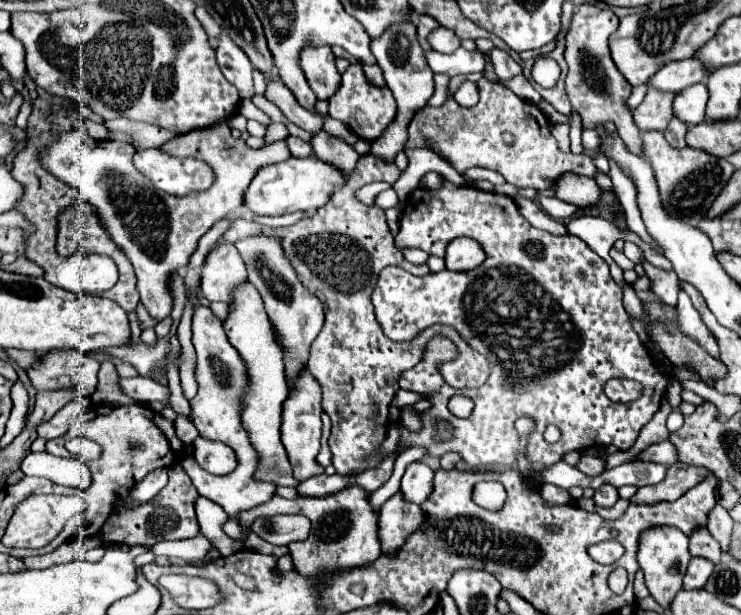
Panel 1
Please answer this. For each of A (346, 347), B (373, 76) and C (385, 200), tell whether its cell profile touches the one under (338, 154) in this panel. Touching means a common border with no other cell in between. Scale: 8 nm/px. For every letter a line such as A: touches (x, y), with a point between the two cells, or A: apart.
A: touches (354, 166)
B: apart
C: apart

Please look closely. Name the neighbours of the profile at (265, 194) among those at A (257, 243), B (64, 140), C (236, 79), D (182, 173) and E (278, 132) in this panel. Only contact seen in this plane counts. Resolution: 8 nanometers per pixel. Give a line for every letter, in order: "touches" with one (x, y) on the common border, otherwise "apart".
A: apart
B: touches (258, 170)
C: apart
D: apart
E: apart

